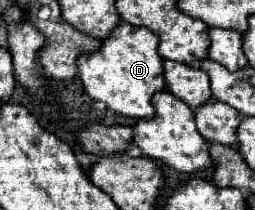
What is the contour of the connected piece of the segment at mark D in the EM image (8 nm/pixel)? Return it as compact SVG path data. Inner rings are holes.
M121 23L111 37L103 41L103 47L97 53L79 61L79 79L83 81L85 93L95 101L103 101L109 109L123 117L151 119L155 115L151 97L165 89L163 57L159 57L157 47L159 37L153 31Z

